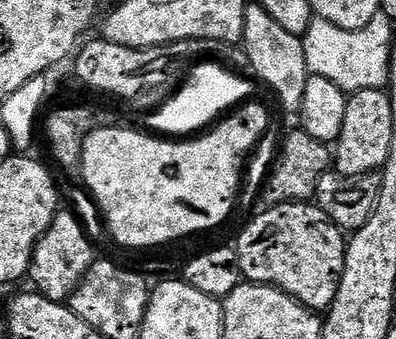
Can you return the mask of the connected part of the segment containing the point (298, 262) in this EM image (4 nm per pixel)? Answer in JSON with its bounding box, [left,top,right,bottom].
[234,203,348,311]

